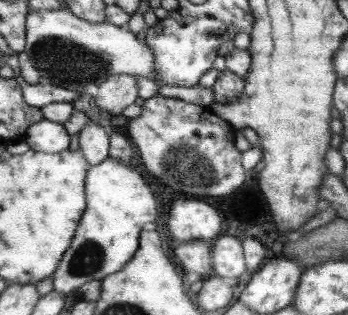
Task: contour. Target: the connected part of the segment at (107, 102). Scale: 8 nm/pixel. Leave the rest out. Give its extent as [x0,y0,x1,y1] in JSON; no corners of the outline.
[95,75,139,116]

